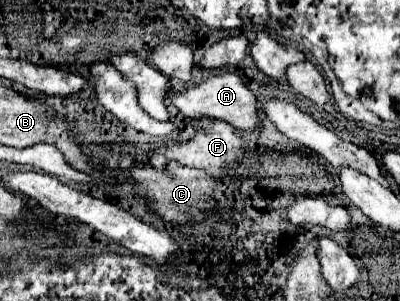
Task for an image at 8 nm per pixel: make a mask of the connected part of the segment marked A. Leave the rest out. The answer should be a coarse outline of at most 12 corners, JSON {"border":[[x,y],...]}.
{"border":[[219,71],[171,89],[169,101],[197,125],[223,119],[259,129],[257,99],[239,75]]}

